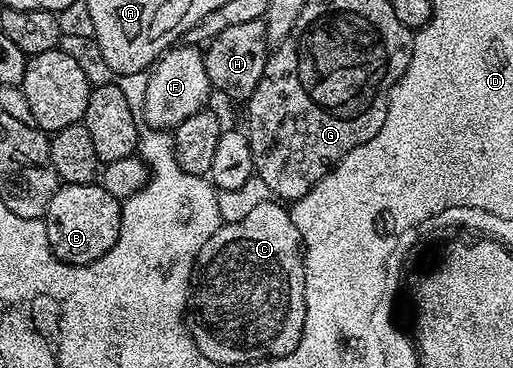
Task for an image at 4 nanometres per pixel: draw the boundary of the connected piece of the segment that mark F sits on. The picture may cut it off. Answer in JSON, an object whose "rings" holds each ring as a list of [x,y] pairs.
{"rings":[[[173,46],[152,65],[148,72],[142,120],[149,128],[174,130],[192,114],[205,111],[208,92],[213,91],[206,74],[204,52],[196,46]]]}

